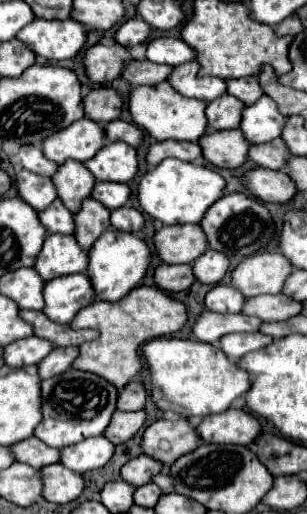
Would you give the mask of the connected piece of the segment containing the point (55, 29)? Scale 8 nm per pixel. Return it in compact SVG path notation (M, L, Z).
M36 18L16 34L18 40L28 44L38 56L44 56L48 60L74 58L84 48L86 36L88 30L72 18L52 22Z

